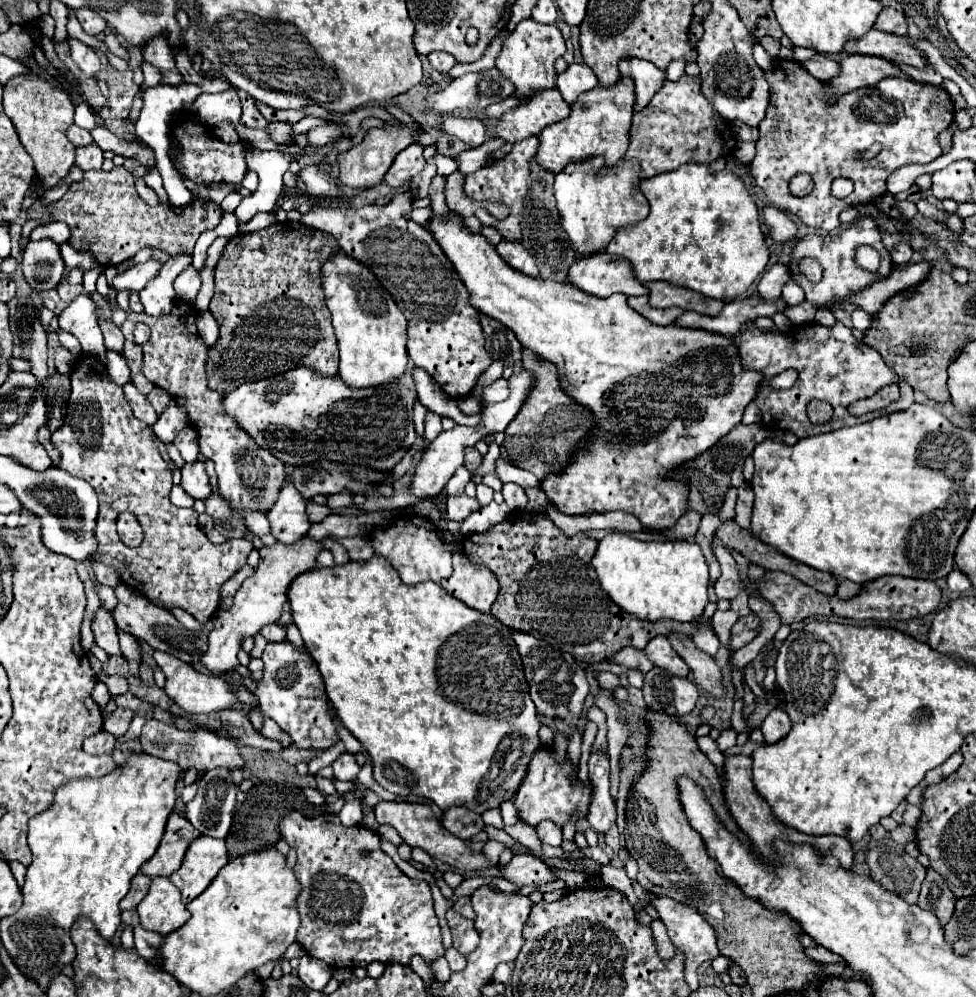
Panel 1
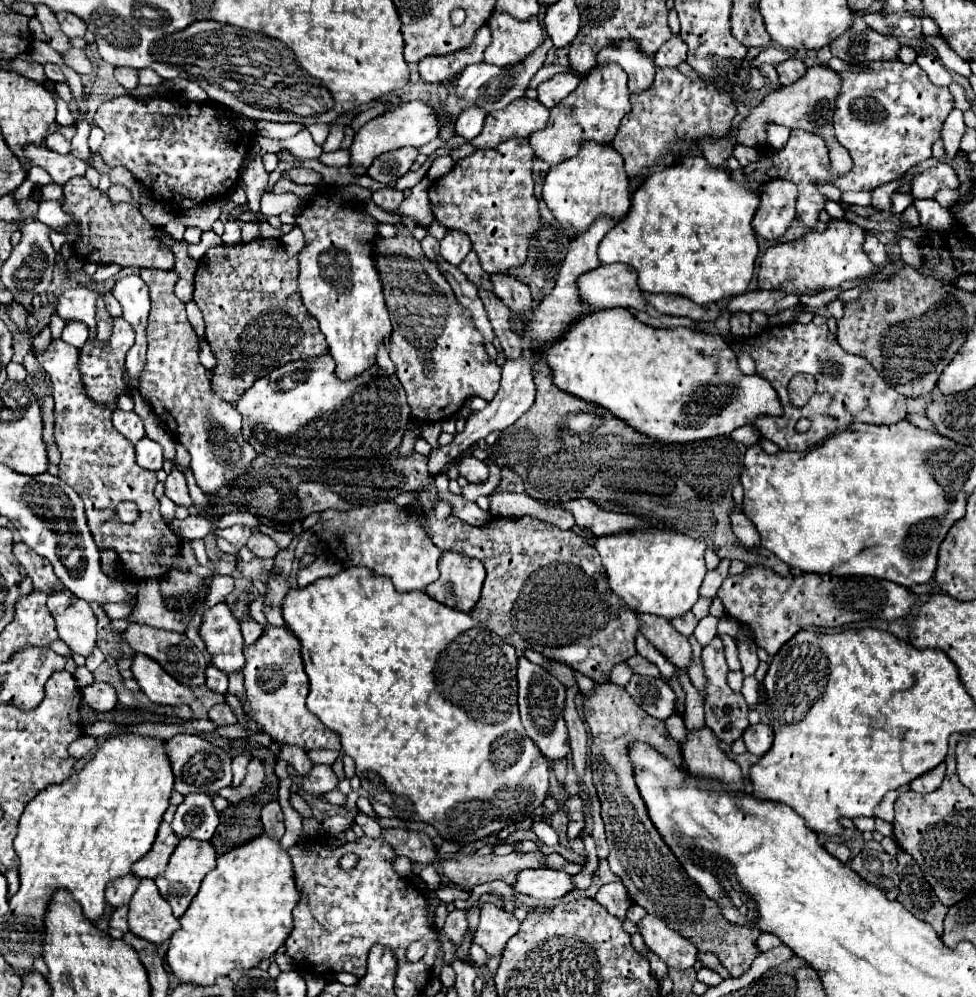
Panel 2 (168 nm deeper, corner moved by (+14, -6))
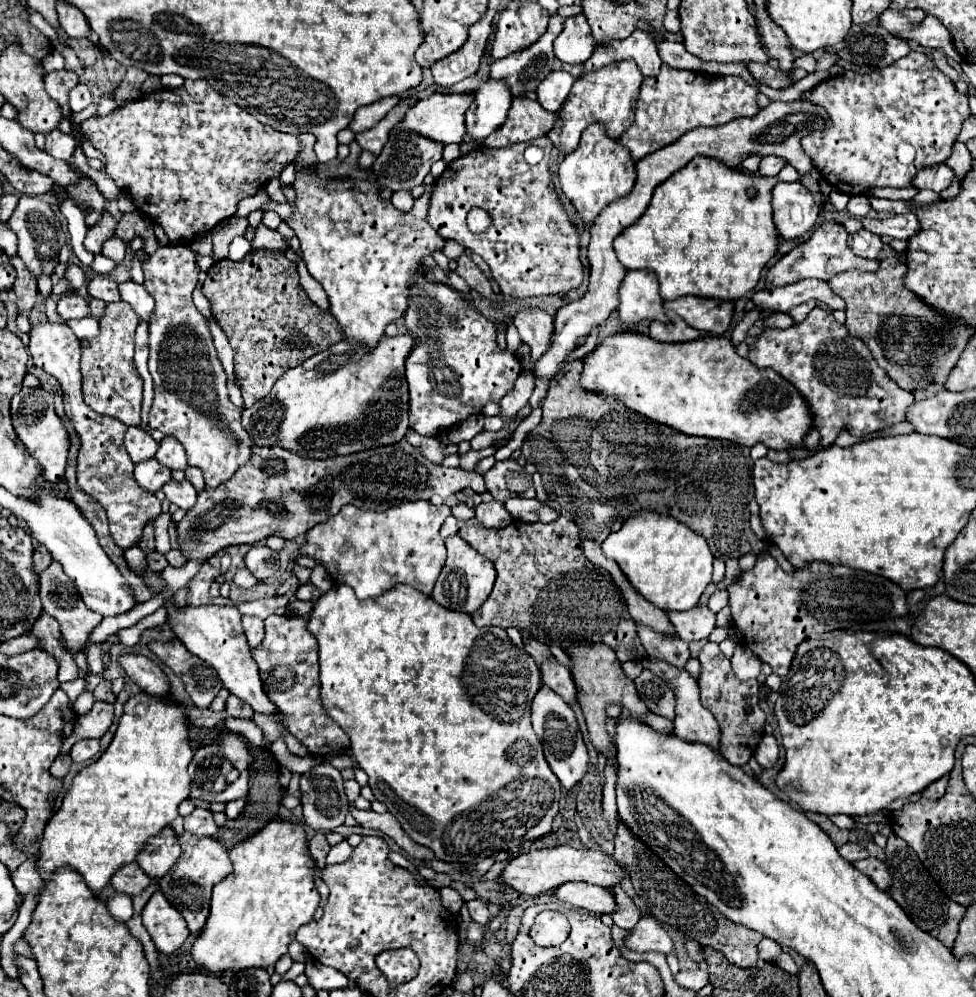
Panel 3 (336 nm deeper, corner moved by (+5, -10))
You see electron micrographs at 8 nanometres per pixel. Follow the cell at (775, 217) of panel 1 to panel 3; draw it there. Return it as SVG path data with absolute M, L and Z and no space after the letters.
M799 181L779 183L773 189L773 209L781 239L801 237L817 221L815 197Z

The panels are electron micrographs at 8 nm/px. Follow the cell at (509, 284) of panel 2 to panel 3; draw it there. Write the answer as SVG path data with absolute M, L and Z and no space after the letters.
M537 307L523 309L515 317L515 327L519 329L521 339L531 347L529 371L533 373L533 363L541 359L541 355L549 349L549 339L553 335L553 317Z

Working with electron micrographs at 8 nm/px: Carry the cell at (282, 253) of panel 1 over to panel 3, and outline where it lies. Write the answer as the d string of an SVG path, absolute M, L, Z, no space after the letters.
M251 251L239 263L233 263L229 259L221 259L213 263L211 269L207 271L203 293L211 301L213 317L225 331L235 351L235 373L243 393L245 407L251 407L255 401L263 399L271 391L279 375L301 365L305 359L315 355L321 347L329 343L325 339L329 337L329 331L337 331L337 323L333 323L333 315L329 315L329 311L321 311L319 307L315 307L315 303L309 301L309 297L305 295L299 283L295 263L291 263L281 251Z

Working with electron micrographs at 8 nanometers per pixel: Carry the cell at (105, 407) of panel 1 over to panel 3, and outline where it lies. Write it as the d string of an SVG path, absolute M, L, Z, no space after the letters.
M37 321L29 331L29 353L35 365L43 369L45 373L57 377L61 385L65 413L73 421L81 437L81 449L77 459L77 485L105 507L109 517L111 537L125 551L133 543L139 541L141 529L145 527L145 523L155 519L161 513L161 501L153 493L141 491L141 487L137 487L137 483L133 481L135 465L129 459L129 455L125 455L125 445L123 445L127 425L113 417L97 415L83 401L81 373L79 373L81 345L79 345L79 339L73 335L73 331L69 331L67 323Z

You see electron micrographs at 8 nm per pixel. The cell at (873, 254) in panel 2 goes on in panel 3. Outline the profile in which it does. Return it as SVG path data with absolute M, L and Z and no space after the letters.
M861 229L853 235L849 235L849 247L853 249L855 255L861 255L861 257L867 257L867 259L877 259L879 251L883 247L883 241L881 241L879 235Z

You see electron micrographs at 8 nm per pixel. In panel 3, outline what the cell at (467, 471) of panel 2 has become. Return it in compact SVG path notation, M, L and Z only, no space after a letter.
M517 459L497 461L491 471L483 475L487 491L495 501L505 501L509 497L527 497L537 499L537 491L531 475L517 463Z

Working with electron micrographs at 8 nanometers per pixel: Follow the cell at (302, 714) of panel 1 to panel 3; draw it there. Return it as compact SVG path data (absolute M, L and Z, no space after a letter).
M271 615L265 619L265 639L253 649L253 659L259 665L263 689L267 697L285 715L287 731L297 737L311 755L333 757L349 751L349 735L329 719L321 707L321 683L317 661L317 639L307 629L307 617L301 615Z

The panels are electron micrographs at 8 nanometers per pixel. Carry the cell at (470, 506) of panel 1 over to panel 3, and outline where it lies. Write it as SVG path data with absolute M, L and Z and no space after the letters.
M497 501L479 503L475 507L475 517L479 519L481 525L493 527L493 529L501 529L501 527L507 527L509 523L513 523L513 517L505 509L505 505L503 503L497 503Z

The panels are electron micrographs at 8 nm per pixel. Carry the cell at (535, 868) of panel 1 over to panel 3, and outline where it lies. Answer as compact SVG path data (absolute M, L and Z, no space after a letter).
M565 883L555 889L555 897L567 905L587 909L597 915L611 915L617 909L615 895L589 883Z

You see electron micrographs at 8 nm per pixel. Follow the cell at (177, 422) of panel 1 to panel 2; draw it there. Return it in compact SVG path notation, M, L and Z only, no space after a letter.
M146 435L144 439L140 439L140 443L136 443L136 463L140 467L158 471L162 469L162 461L164 461L164 455L162 455L162 445L158 441Z

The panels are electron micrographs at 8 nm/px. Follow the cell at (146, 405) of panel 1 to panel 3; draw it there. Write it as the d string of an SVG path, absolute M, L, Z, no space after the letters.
M129 427L125 433L125 447L127 447L127 453L131 455L131 461L141 463L145 459L153 459L159 445L141 427Z

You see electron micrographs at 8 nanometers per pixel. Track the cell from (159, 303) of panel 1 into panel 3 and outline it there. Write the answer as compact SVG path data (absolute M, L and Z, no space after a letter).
M127 281L127 283L121 283L119 285L119 293L121 293L121 301L127 301L135 309L135 313L139 315L139 319L145 319L145 321L151 319L155 301L145 291L143 285L137 285L133 281Z

